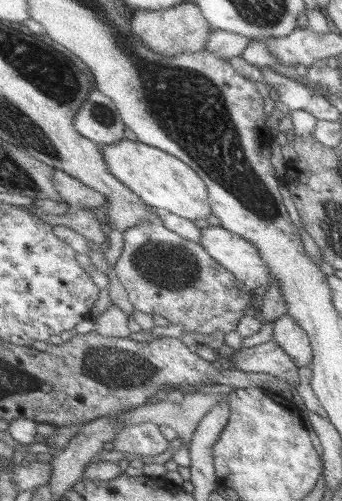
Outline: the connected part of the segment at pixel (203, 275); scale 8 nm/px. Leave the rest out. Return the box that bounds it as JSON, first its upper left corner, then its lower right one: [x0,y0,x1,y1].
[114,222,256,335]

